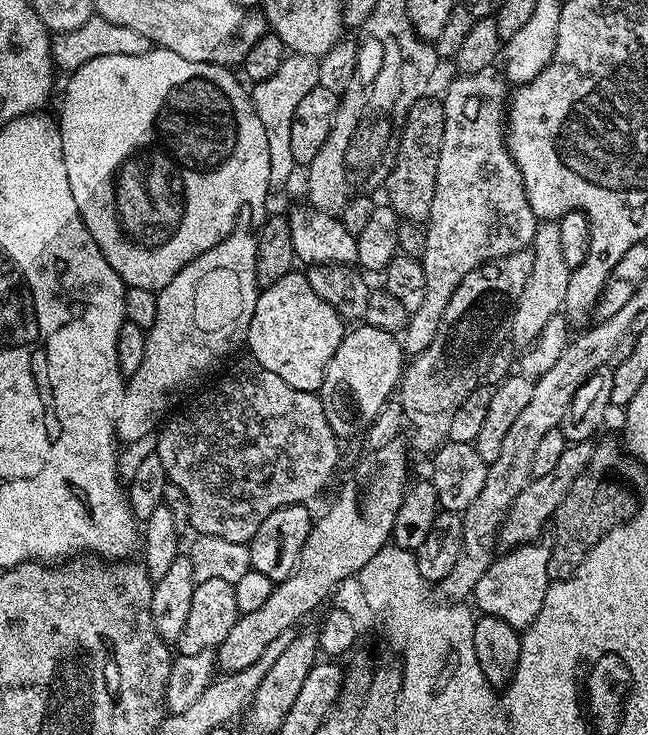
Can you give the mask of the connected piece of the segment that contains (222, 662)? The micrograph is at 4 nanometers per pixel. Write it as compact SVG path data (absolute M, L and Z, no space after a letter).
M399 439L388 443L387 446L371 449L367 453L369 456L349 474L348 481L341 486L340 493L336 496L336 501L321 516L315 517L310 534L306 538L306 546L302 546L302 554L298 554L298 562L291 574L273 587L270 598L258 610L241 614L234 622L230 634L226 634L226 639L214 650L216 666L221 673L241 672L246 670L246 666L258 662L258 658L262 658L262 653L266 651L266 646L270 646L270 642L274 642L278 634L292 632L303 616L310 615L331 594L332 588L338 587L343 580L348 580L351 576L353 579L360 573L362 566L366 566L366 562L370 562L370 558L374 558L374 554L378 554L378 550L382 550L384 545L389 543L394 518L398 514L398 506L409 483L409 449L406 444L404 449L404 444L405 441Z

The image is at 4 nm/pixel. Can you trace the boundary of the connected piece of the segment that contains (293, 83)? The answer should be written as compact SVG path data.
M296 53L287 55L282 66L270 78L257 81L251 89L252 104L255 106L258 118L262 119L266 140L269 143L270 182L268 185L271 189L282 187L296 170L297 162L290 149L290 124L293 122L294 110L298 108L298 103L306 98L310 90L319 87L317 66L315 57Z

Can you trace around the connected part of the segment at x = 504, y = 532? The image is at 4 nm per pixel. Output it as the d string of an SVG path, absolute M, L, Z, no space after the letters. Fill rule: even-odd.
M591 441L569 443L566 450L562 452L557 465L547 475L529 480L528 486L518 494L511 504L510 510L505 513L504 520L497 532L497 545L503 551L516 548L520 544L533 543L539 537L537 535L544 524L553 519L558 506L565 500L575 479L589 465L593 447Z

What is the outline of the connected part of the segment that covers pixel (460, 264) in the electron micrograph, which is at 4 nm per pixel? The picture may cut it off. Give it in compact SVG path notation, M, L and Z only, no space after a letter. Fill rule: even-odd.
M495 67L460 74L457 77L449 86L448 93L442 96L444 137L442 150L438 154L438 174L430 214L426 221L428 233L424 236L424 256L422 255L426 270L426 298L422 298L422 306L418 306L418 310L410 313L408 325L402 333L402 347L409 357L422 354L422 350L430 346L442 322L442 314L446 314L446 306L462 278L466 278L470 270L482 266L488 260L497 260L506 254L527 249L532 243L538 223L538 218L534 210L530 210L530 202L526 198L522 174L508 149L505 77Z

